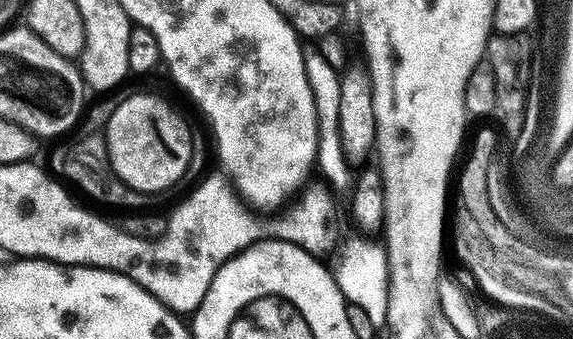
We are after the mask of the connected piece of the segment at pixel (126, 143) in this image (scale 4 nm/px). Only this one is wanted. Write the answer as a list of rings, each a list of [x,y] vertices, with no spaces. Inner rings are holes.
[[[130,95],[119,98],[116,111],[108,119],[104,134],[106,148],[112,169],[124,180],[127,187],[140,193],[159,193],[166,191],[173,183],[182,179],[182,174],[190,171],[189,159],[193,153],[192,127],[186,124],[186,119],[166,99],[158,95]]]

